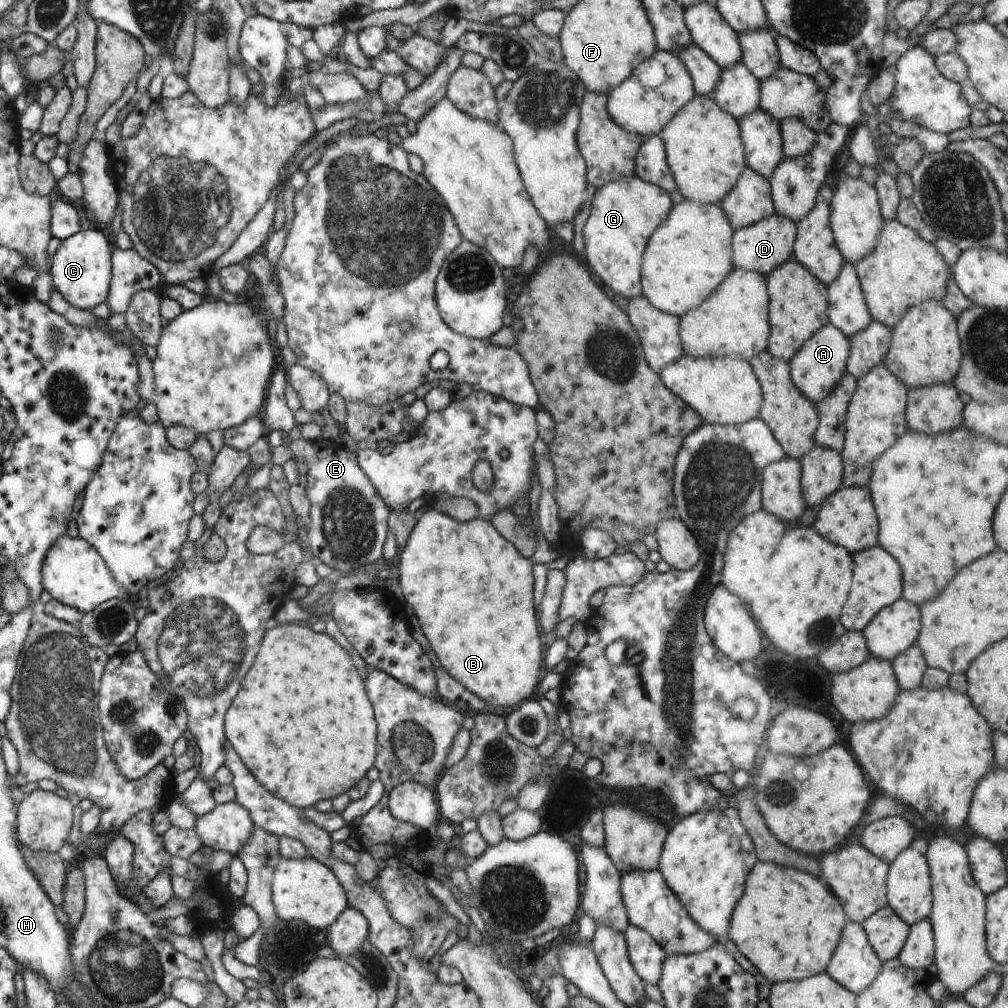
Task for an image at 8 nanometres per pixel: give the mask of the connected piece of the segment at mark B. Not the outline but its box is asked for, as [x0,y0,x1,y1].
[397,507,542,708]

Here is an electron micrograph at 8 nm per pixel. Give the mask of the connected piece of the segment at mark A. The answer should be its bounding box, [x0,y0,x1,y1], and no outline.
[789,323,850,403]

